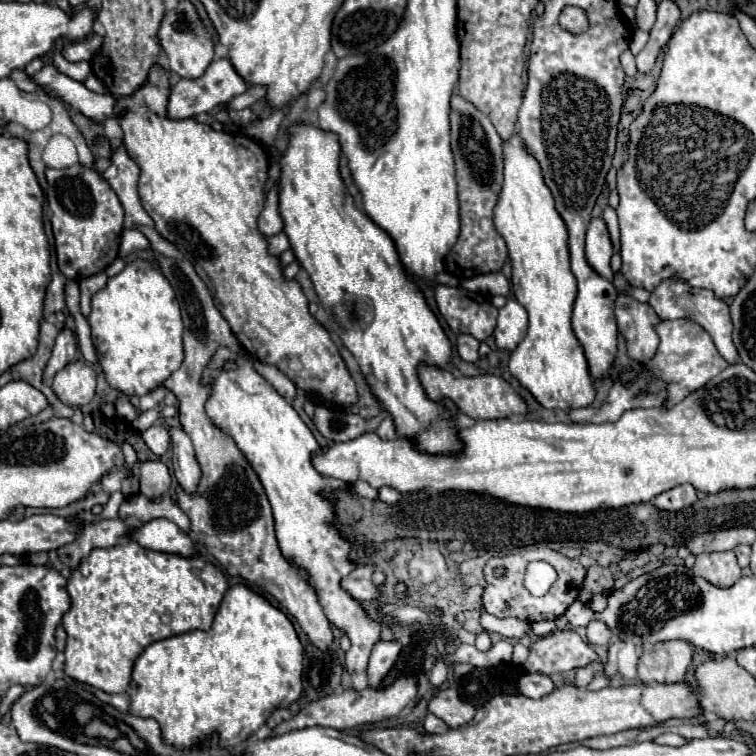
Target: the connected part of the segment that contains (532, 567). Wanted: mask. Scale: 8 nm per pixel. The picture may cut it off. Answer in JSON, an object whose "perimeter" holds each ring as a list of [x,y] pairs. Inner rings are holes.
{"perimeter":[[[533,561],[527,565],[525,587],[533,595],[545,595],[547,589],[555,583],[555,569],[545,561]]]}

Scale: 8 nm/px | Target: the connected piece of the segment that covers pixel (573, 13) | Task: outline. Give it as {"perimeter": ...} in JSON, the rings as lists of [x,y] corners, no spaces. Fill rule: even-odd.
{"perimeter":[[[571,5],[561,11],[561,15],[559,15],[559,25],[561,25],[565,31],[575,33],[575,35],[587,31],[587,27],[589,27],[585,11],[583,11],[581,7],[571,7]]]}

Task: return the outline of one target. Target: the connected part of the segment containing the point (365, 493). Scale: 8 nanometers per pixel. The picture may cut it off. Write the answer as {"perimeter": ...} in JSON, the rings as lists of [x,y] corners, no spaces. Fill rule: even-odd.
{"perimeter":[[[357,481],[351,485],[351,491],[357,493],[359,497],[365,497],[365,499],[377,499],[377,489],[373,489],[371,485],[365,485],[365,481]]]}

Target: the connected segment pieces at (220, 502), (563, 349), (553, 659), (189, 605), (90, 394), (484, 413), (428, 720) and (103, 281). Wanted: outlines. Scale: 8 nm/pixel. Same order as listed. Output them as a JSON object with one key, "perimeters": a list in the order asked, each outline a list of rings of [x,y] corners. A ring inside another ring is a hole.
{"perimeters":[[[[117,149],[111,157],[111,167],[105,169],[101,175],[119,197],[119,203],[123,205],[125,229],[137,229],[147,237],[155,253],[155,259],[159,263],[159,271],[167,277],[167,281],[177,293],[181,317],[185,323],[183,365],[163,385],[171,389],[179,399],[181,427],[195,445],[195,455],[203,469],[203,477],[201,477],[197,495],[193,497],[189,497],[181,487],[177,487],[177,503],[191,519],[191,531],[195,533],[193,537],[197,539],[197,543],[205,545],[205,549],[227,569],[229,575],[243,577],[245,581],[255,583],[265,593],[273,595],[279,601],[279,605],[285,607],[297,619],[297,623],[307,633],[311,643],[319,647],[321,651],[325,651],[333,643],[333,633],[331,633],[329,619],[325,617],[325,611],[317,599],[317,593],[309,585],[307,571],[295,567],[281,553],[275,539],[273,513],[271,513],[261,481],[257,481],[257,475],[253,473],[253,469],[249,469],[249,463],[245,461],[245,457],[241,457],[241,451],[237,449],[237,445],[229,441],[229,435],[221,433],[221,429],[217,429],[205,413],[205,401],[211,393],[211,385],[201,383],[201,373],[205,365],[211,361],[217,347],[237,349],[235,345],[239,343],[233,337],[227,321],[221,317],[221,313],[213,305],[211,293],[207,285],[199,279],[199,275],[195,273],[193,265],[181,255],[181,251],[173,243],[169,243],[157,233],[153,219],[143,209],[137,195],[137,179],[139,179],[137,163],[125,153],[125,149]]],[[[513,135],[509,141],[503,141],[505,153],[505,181],[501,189],[501,197],[495,207],[495,227],[507,243],[511,265],[513,265],[513,295],[525,307],[529,315],[527,337],[517,345],[509,359],[509,371],[519,383],[545,407],[545,409],[579,409],[589,407],[595,401],[595,385],[589,373],[589,365],[583,353],[579,339],[571,327],[571,311],[577,295],[577,281],[569,267],[569,247],[567,247],[567,229],[561,221],[557,209],[553,209],[553,195],[545,189],[541,181],[541,167],[529,153],[525,153],[521,145],[521,137]]],[[[561,615],[555,623],[559,627],[559,633],[537,639],[529,647],[529,659],[521,665],[525,671],[551,675],[579,669],[589,665],[591,661],[597,661],[597,653],[575,631],[565,629],[565,615]]],[[[127,541],[109,549],[93,549],[67,579],[71,609],[63,615],[67,631],[65,675],[87,683],[105,693],[125,693],[131,683],[131,669],[139,653],[153,641],[167,639],[187,631],[209,631],[219,603],[227,591],[225,575],[199,557],[181,557],[141,547]]],[[[73,361],[55,375],[51,389],[65,405],[83,407],[95,397],[95,371],[83,361]]],[[[421,365],[419,369],[421,383],[431,399],[449,397],[461,413],[473,419],[497,419],[497,417],[511,417],[511,415],[525,415],[527,405],[523,399],[511,389],[511,385],[495,375],[479,375],[479,377],[455,377],[449,369],[437,369]]],[[[431,713],[425,717],[423,727],[425,727],[425,731],[431,733],[431,735],[435,735],[435,733],[445,733],[445,731],[449,729],[449,727],[439,719],[439,717],[435,717],[435,715],[431,715]]],[[[101,271],[101,273],[95,273],[91,277],[83,277],[79,279],[79,291],[81,291],[81,313],[87,317],[89,311],[91,311],[91,297],[103,289],[107,285],[107,273]]]]}

